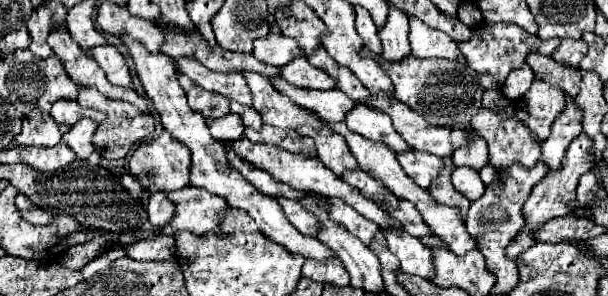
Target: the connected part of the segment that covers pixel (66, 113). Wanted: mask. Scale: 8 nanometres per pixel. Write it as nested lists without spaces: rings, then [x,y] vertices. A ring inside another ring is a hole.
[[[57,100],[57,104],[53,104],[51,108],[51,116],[57,124],[69,124],[69,126],[73,126],[81,118],[93,118],[97,122],[105,120],[105,112],[81,108],[75,100]]]

